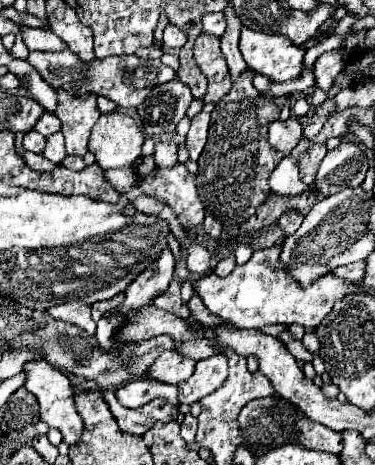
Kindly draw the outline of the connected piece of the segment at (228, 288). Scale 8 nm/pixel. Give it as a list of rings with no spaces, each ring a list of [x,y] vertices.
[[[276,246],[266,250],[254,250],[252,258],[244,266],[236,266],[226,278],[220,278],[210,272],[196,280],[192,286],[194,294],[202,298],[204,306],[214,316],[232,324],[238,330],[262,328],[270,324],[300,324],[304,328],[316,328],[332,310],[336,300],[340,300],[344,294],[352,294],[358,290],[356,284],[338,280],[332,274],[314,282],[314,286],[300,288],[292,278],[282,272]]]

